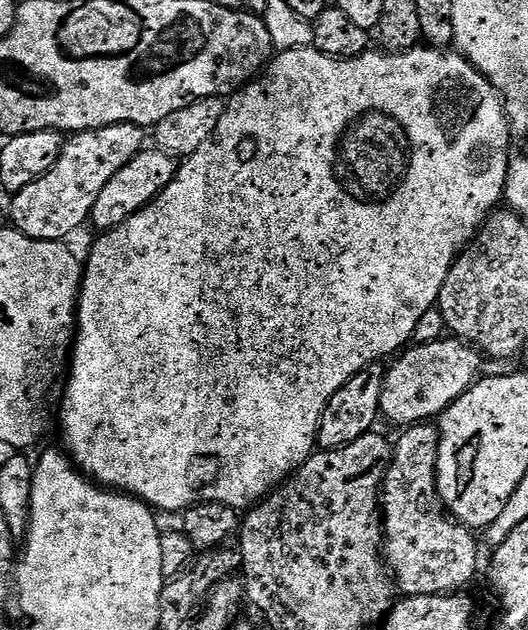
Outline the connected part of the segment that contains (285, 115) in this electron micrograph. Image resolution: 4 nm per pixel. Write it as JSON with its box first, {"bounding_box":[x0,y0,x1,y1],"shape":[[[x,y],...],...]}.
{"bounding_box":[60,45,512,513],"shape":[[[315,45],[279,52],[251,83],[245,83],[227,100],[217,128],[196,152],[187,156],[177,166],[176,176],[172,178],[170,185],[166,185],[166,189],[162,189],[160,196],[149,201],[141,211],[134,213],[126,221],[122,221],[122,225],[118,225],[112,231],[103,232],[99,236],[100,240],[93,245],[92,252],[88,255],[88,263],[86,259],[86,266],[82,271],[82,286],[78,300],[78,326],[74,331],[74,346],[70,351],[68,384],[64,387],[64,400],[60,403],[60,431],[64,434],[65,443],[63,446],[73,464],[89,480],[95,481],[105,488],[127,493],[147,503],[157,512],[177,511],[177,513],[183,513],[188,508],[202,503],[220,503],[222,506],[235,509],[242,509],[242,507],[248,509],[259,503],[273,489],[279,487],[317,450],[316,434],[320,428],[320,418],[330,397],[334,397],[334,393],[338,393],[338,389],[342,389],[342,385],[346,385],[346,381],[353,379],[362,369],[366,369],[372,363],[384,361],[387,355],[395,356],[401,349],[409,346],[408,338],[415,333],[416,326],[424,319],[424,314],[431,307],[433,310],[437,306],[442,293],[442,285],[446,285],[446,277],[450,273],[456,256],[472,242],[472,238],[476,236],[476,232],[484,224],[485,219],[499,208],[496,206],[499,203],[501,205],[508,186],[510,166],[508,150],[512,147],[512,135],[508,132],[507,113],[509,114],[506,110],[504,96],[492,86],[491,81],[479,69],[472,66],[463,55],[452,49],[437,49],[431,45],[417,45],[408,51],[395,53],[369,49],[364,54],[356,55],[352,59],[338,59],[335,55],[327,55],[317,49]]]}

